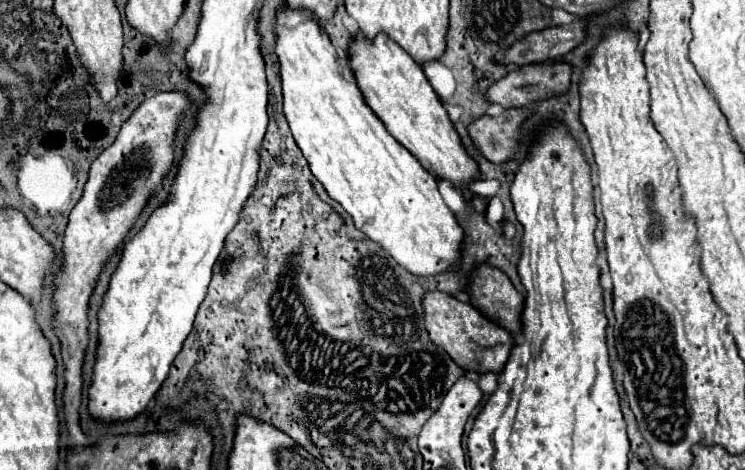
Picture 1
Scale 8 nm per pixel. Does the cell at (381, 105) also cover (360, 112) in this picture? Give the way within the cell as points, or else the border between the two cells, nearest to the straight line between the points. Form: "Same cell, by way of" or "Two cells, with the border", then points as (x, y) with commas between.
Two cells, with the border (353, 73), (357, 86), (361, 91), (361, 96), (364, 96), (365, 102), (373, 111), (373, 114), (383, 122), (389, 134), (399, 141)

